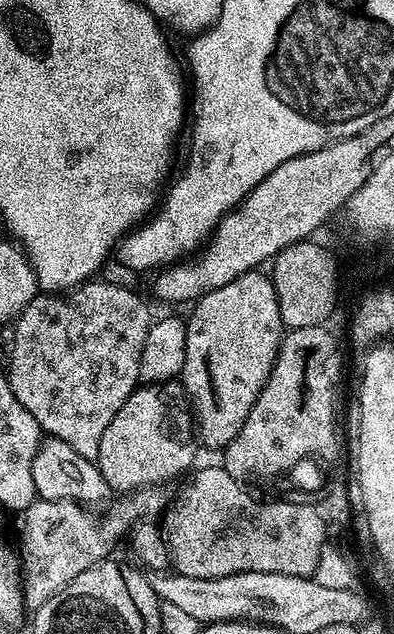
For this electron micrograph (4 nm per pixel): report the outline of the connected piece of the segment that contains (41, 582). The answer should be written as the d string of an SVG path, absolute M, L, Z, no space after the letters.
M37 497L22 512L20 519L20 547L22 560L22 590L25 608L41 607L54 593L58 593L78 573L90 569L96 563L105 562L108 555L108 539L104 527L91 515L91 510L70 499L41 499Z

